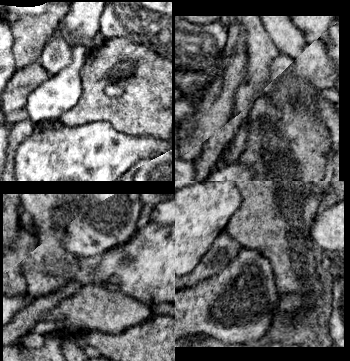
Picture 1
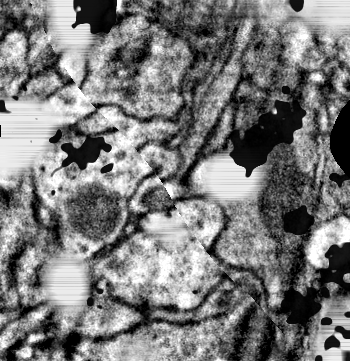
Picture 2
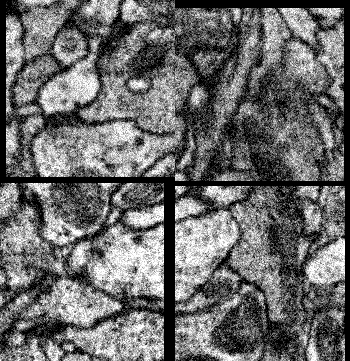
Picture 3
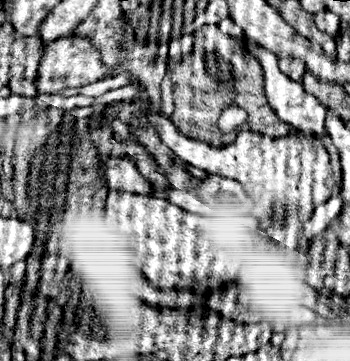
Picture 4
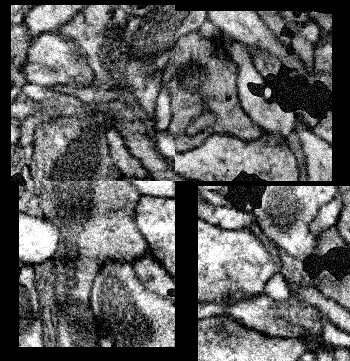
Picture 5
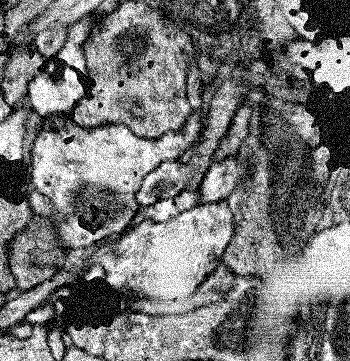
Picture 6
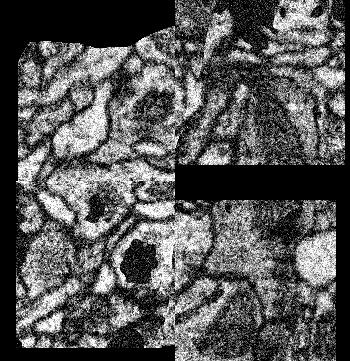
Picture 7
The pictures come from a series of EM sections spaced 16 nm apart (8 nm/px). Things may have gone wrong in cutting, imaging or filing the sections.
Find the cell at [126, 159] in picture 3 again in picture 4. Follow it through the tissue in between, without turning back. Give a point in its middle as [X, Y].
[284, 178]

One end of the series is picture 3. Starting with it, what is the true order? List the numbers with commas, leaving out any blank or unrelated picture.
3, 1, 2, 6, 5, 7, 4

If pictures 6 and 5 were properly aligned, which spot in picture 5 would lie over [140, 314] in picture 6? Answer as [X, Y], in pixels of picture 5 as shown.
[210, 318]

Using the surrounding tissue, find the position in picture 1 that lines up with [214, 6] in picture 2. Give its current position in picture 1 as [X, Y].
[203, 45]

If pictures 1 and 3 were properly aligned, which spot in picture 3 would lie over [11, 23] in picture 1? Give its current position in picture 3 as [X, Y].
[21, 14]

